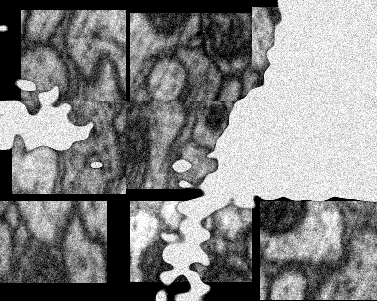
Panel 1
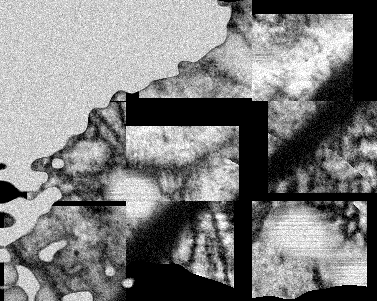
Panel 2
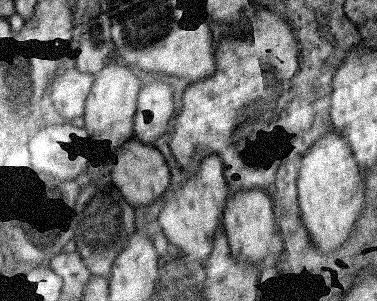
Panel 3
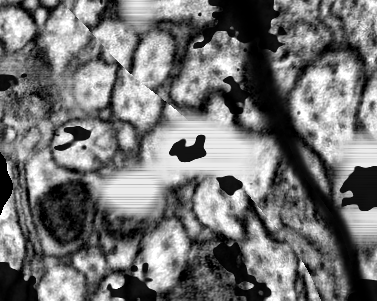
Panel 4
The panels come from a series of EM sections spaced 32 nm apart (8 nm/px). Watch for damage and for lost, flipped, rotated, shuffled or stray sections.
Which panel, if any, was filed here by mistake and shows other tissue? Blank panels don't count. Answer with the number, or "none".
2

